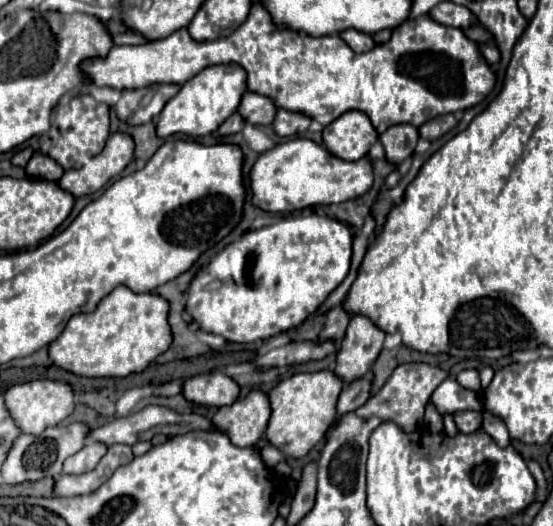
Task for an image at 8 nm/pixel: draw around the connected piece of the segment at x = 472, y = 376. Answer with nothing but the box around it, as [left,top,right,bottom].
[458,370,480,390]

